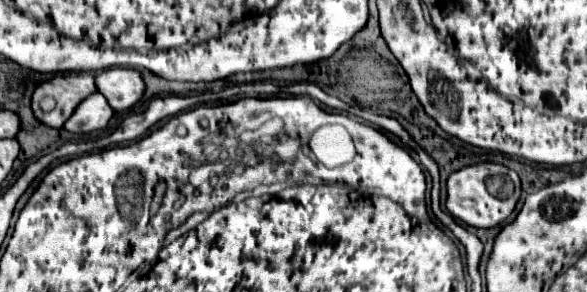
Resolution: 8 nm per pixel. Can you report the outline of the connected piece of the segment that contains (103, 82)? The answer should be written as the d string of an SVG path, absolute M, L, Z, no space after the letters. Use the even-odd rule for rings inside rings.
M108 69L96 75L98 91L108 99L114 111L124 111L136 105L146 91L146 83L136 69Z

